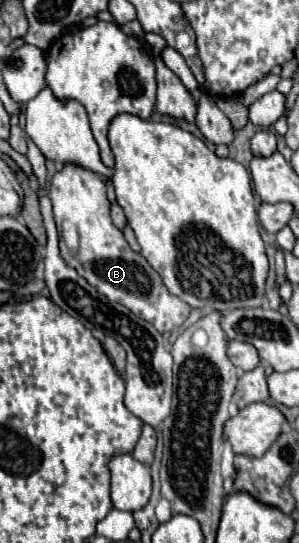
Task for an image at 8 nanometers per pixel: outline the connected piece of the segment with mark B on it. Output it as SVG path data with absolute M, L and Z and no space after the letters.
M73 162L63 164L63 168L51 178L49 198L59 232L61 258L67 266L77 270L77 274L95 286L99 294L127 306L133 314L139 314L139 318L153 324L161 334L173 332L187 320L191 306L169 294L161 276L141 254L129 248L123 232L113 226L109 216L107 182L103 176Z

